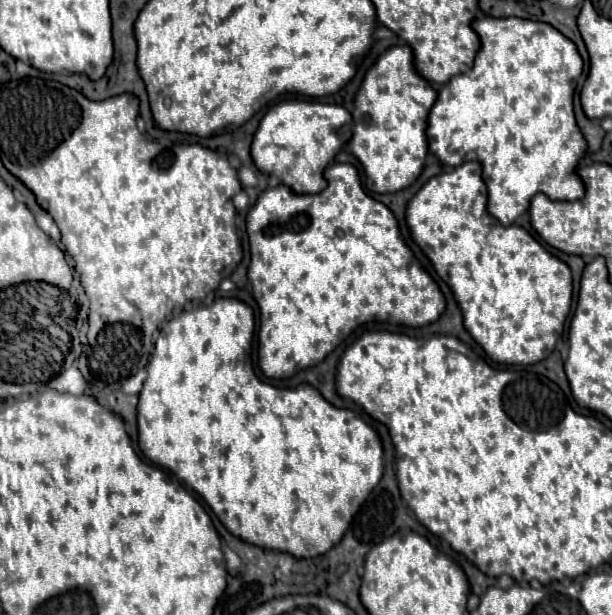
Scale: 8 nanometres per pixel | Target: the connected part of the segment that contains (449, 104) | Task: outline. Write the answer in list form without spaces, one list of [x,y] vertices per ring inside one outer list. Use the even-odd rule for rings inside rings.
[[[483,17],[473,21],[473,29],[477,31],[477,35],[481,37],[481,49],[475,57],[475,65],[471,67],[471,71],[455,75],[447,85],[443,85],[439,89],[439,97],[429,113],[429,127],[427,127],[427,137],[429,137],[429,149],[441,159],[443,165],[461,165],[465,161],[481,161],[483,165],[483,181],[489,189],[489,213],[499,219],[503,225],[511,225],[519,215],[523,215],[529,209],[531,199],[537,193],[545,193],[549,199],[557,199],[557,201],[575,201],[575,199],[583,199],[585,195],[585,185],[583,179],[577,173],[579,161],[583,159],[585,151],[587,151],[587,141],[581,133],[581,129],[577,127],[577,119],[575,119],[575,111],[573,111],[573,93],[577,87],[577,81],[583,73],[583,57],[577,51],[577,45],[567,39],[563,33],[559,33],[555,27],[551,27],[549,23],[541,23],[541,21],[527,21],[527,19],[519,19],[519,17],[505,17],[505,19],[495,19],[495,17]]]

